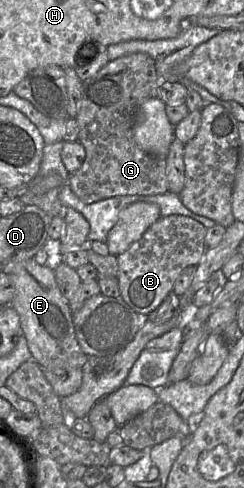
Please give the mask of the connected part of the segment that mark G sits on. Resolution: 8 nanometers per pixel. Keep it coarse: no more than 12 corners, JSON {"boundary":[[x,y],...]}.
{"boundary":[[133,53],[82,81],[86,151],[69,175],[91,204],[168,191],[166,160],[133,139],[159,97],[154,60]]}

